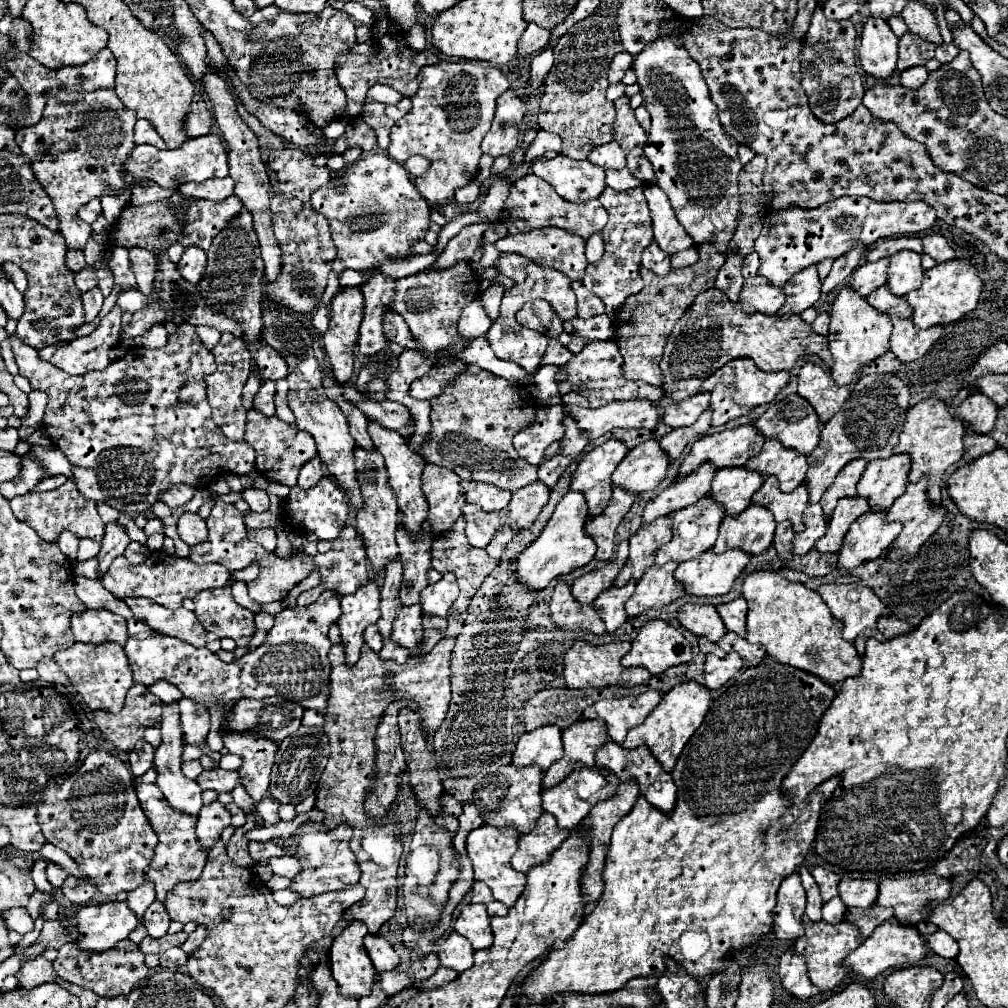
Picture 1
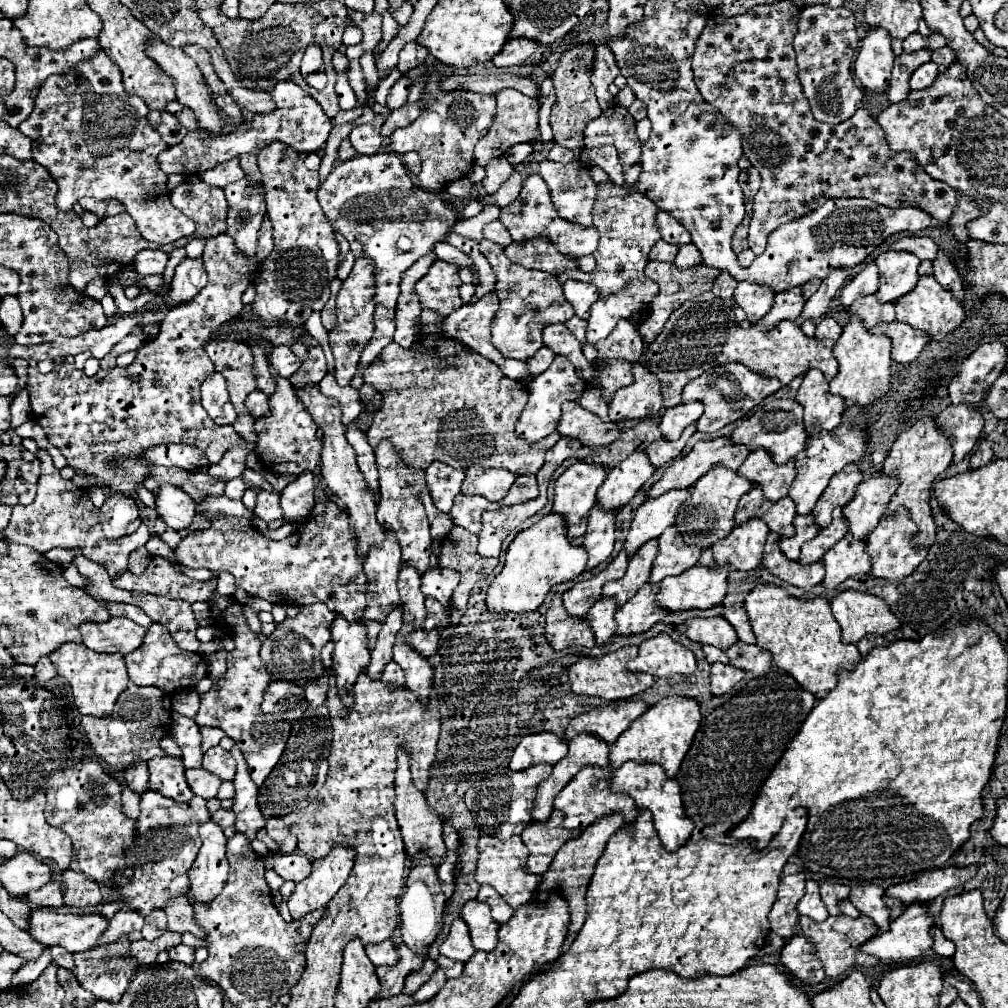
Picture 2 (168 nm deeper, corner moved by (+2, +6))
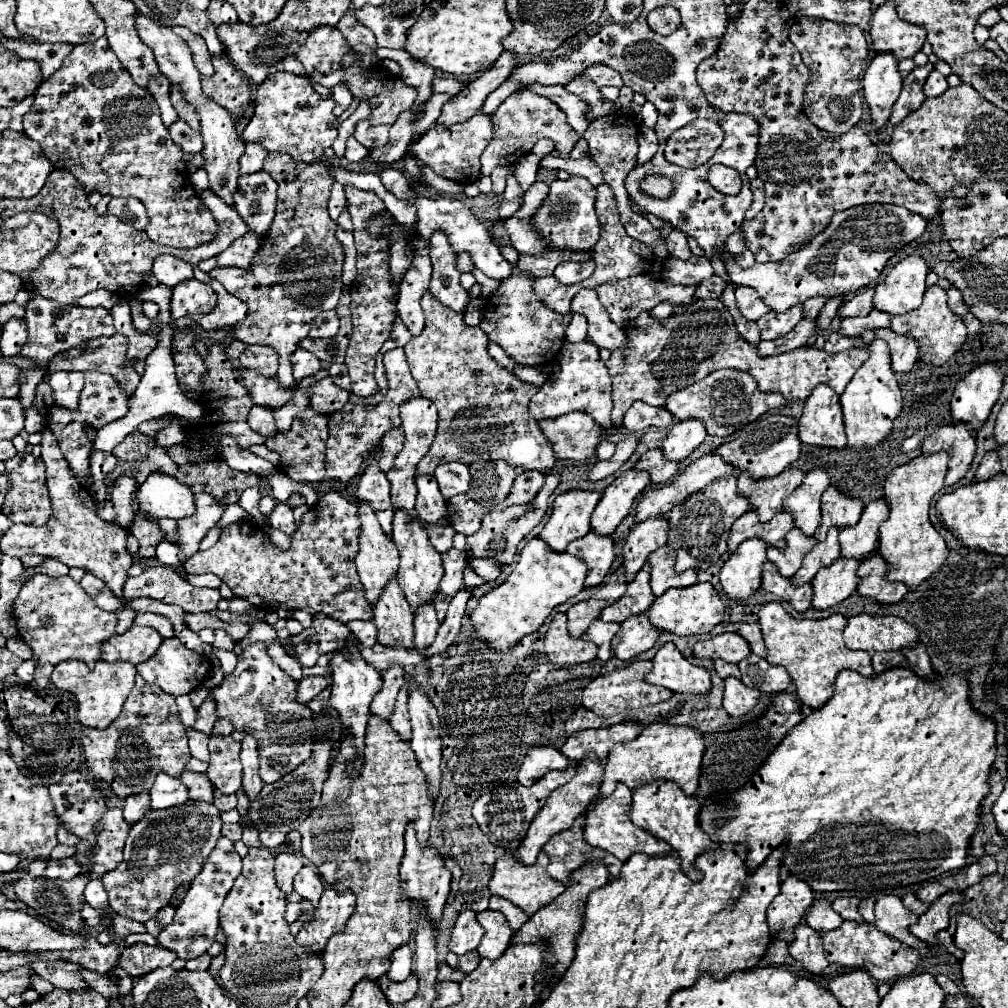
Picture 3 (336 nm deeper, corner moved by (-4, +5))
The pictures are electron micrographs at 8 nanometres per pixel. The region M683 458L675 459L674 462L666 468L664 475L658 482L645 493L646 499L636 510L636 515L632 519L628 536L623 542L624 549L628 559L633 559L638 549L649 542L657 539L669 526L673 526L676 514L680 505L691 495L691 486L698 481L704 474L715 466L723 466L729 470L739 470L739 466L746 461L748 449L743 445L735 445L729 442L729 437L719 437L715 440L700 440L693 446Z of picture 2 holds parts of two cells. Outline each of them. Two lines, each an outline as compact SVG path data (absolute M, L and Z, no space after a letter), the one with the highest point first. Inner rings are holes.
M719 437L715 438L715 440L702 439L693 447L686 456L671 462L666 468L666 471L664 471L662 478L654 483L648 492L645 493L646 499L658 498L658 496L662 496L662 494L666 494L670 490L685 490L685 488L691 488L696 481L715 466L723 466L723 468L737 471L739 470L739 466L746 461L749 453L746 446L735 445L729 442L729 437Z
M685 488L670 490L658 498L645 499L636 510L623 542L628 559L633 559L642 545L659 538L669 526L673 526L680 505L690 495L691 488Z

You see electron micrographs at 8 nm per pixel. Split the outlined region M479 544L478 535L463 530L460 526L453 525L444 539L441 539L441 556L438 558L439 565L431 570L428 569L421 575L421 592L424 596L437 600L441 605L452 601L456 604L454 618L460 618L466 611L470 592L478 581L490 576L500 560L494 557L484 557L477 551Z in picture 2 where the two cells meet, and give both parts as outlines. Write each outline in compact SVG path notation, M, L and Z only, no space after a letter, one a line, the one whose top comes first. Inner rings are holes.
M453 525L444 539L441 539L441 556L439 566L452 568L459 573L459 583L455 588L451 601L456 604L454 618L460 618L466 611L470 592L478 581L490 576L500 560L484 557L477 551L478 535Z
M436 566L421 575L421 592L437 600L441 605L451 601L459 583L459 573L452 568Z

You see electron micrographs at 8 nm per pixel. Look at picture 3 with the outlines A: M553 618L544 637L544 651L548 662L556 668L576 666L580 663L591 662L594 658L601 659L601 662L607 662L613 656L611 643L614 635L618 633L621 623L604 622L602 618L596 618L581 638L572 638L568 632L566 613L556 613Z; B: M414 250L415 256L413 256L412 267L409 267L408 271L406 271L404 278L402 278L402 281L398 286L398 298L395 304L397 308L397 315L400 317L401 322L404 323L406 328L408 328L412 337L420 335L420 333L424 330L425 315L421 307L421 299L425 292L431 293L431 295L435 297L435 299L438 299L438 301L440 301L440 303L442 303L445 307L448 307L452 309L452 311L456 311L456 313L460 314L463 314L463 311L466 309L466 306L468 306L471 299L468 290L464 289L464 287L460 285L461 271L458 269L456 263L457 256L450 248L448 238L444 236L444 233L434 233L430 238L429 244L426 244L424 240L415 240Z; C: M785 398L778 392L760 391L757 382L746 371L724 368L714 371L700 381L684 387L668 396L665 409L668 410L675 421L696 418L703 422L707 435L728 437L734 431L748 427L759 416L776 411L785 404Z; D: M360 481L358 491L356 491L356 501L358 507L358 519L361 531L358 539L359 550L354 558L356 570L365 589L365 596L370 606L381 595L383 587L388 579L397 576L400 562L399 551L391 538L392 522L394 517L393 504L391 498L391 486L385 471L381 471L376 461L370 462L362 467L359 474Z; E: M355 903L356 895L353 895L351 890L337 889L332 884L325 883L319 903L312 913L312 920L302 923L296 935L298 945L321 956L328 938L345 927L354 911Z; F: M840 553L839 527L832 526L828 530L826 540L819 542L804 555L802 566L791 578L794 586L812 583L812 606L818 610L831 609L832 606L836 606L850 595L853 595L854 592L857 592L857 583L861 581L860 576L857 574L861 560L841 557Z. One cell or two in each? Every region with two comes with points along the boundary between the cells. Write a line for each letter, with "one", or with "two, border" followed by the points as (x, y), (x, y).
A: two, border (581, 638), (595, 644), (597, 657)
B: two, border (429, 244), (428, 255), (432, 271), (428, 283), (428, 291)
C: one
D: two, border (357, 501), (365, 501), (372, 508), (383, 532), (390, 536)
E: one
F: two, border (840, 557), (838, 556), (829, 564), (822, 566), (813, 576), (811, 582)

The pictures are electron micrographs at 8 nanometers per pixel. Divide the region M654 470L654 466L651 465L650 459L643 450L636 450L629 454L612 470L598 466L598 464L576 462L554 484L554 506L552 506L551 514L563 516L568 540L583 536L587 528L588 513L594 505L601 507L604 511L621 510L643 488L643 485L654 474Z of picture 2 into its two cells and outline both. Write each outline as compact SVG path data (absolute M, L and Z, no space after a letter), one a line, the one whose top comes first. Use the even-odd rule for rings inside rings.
M643 450L629 454L618 466L609 470L604 483L597 490L595 505L604 511L621 510L643 488L654 470Z
M576 462L568 468L558 480L556 480L554 491L554 503L551 514L563 516L566 524L566 537L568 540L583 536L587 528L588 513L596 503L597 490L604 483L608 476L609 469L598 464L587 464L586 462Z

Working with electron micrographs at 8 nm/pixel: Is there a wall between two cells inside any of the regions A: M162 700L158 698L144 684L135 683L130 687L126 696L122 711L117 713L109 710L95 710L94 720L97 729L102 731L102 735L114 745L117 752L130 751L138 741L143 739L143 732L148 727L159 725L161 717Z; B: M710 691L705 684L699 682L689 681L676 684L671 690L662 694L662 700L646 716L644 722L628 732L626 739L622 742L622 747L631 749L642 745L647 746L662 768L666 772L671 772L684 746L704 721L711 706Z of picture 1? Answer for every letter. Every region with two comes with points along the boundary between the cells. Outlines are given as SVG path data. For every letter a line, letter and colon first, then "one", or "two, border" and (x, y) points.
A: one
B: one

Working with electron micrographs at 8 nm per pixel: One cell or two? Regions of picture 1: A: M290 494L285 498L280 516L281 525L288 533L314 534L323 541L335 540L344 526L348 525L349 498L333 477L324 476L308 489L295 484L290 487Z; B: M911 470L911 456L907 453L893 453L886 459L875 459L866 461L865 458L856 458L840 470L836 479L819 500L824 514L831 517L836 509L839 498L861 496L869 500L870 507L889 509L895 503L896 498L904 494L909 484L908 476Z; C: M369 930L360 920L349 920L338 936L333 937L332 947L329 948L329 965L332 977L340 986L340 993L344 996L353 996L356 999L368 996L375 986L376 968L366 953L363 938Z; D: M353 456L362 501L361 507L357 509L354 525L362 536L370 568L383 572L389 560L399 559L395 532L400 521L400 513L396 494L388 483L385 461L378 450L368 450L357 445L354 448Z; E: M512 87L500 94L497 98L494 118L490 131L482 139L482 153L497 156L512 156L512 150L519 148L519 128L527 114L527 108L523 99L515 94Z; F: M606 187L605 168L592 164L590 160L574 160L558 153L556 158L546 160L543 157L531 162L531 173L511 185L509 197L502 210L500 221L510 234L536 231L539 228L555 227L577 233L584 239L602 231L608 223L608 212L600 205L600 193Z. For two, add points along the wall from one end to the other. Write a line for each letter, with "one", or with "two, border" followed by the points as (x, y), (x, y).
A: one
B: two, border (868, 461), (856, 485), (857, 495)
C: one
D: one
E: one
F: two, border (531, 173), (544, 179), (557, 193), (566, 199), (583, 201), (594, 197), (597, 198)

